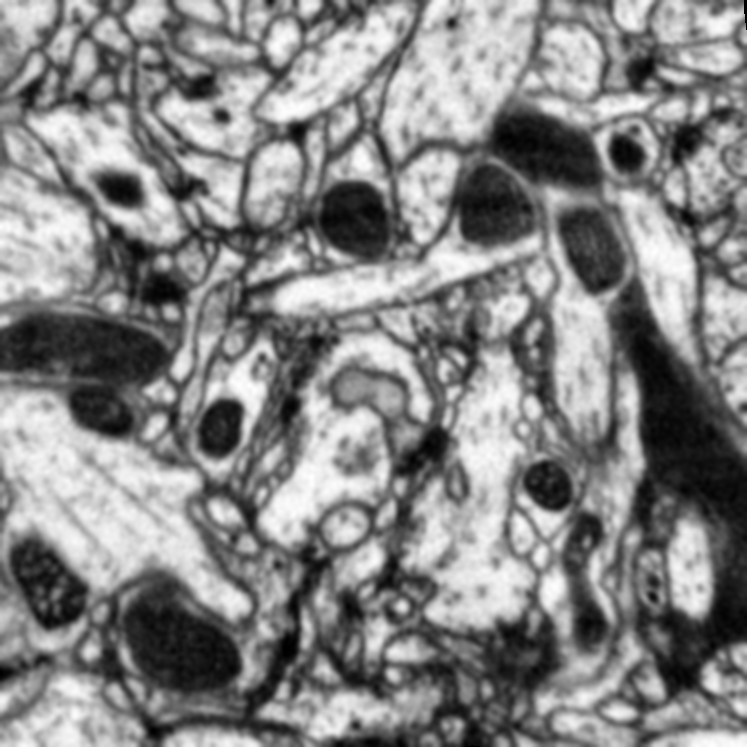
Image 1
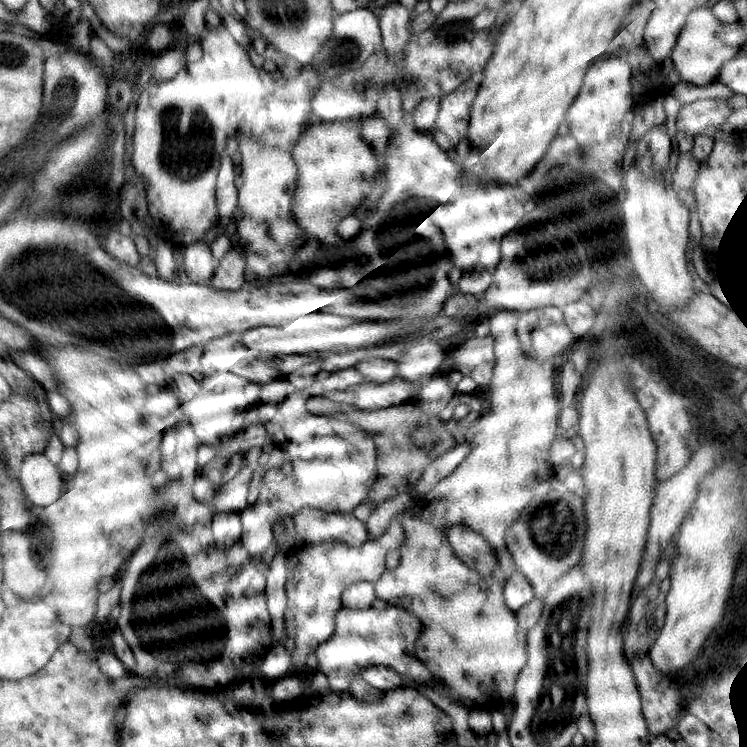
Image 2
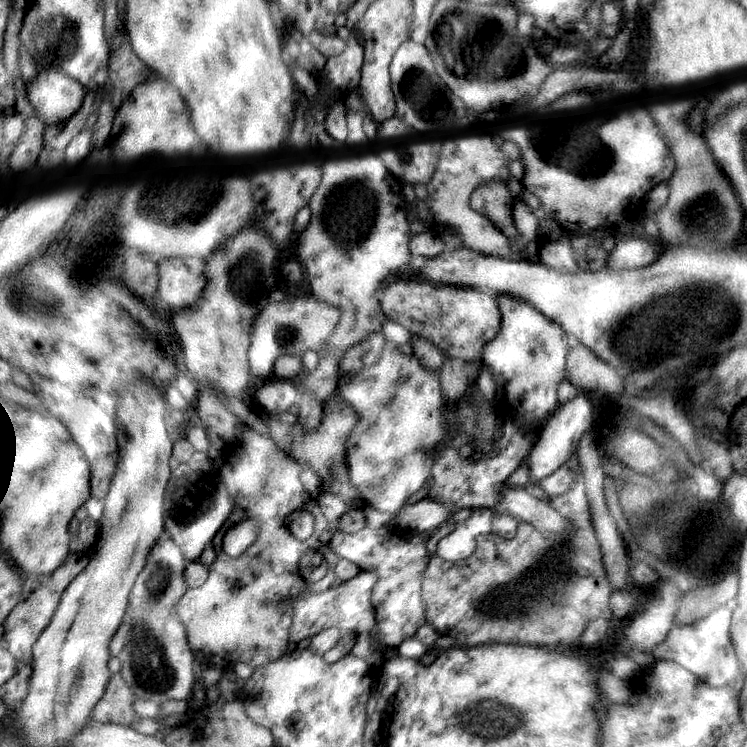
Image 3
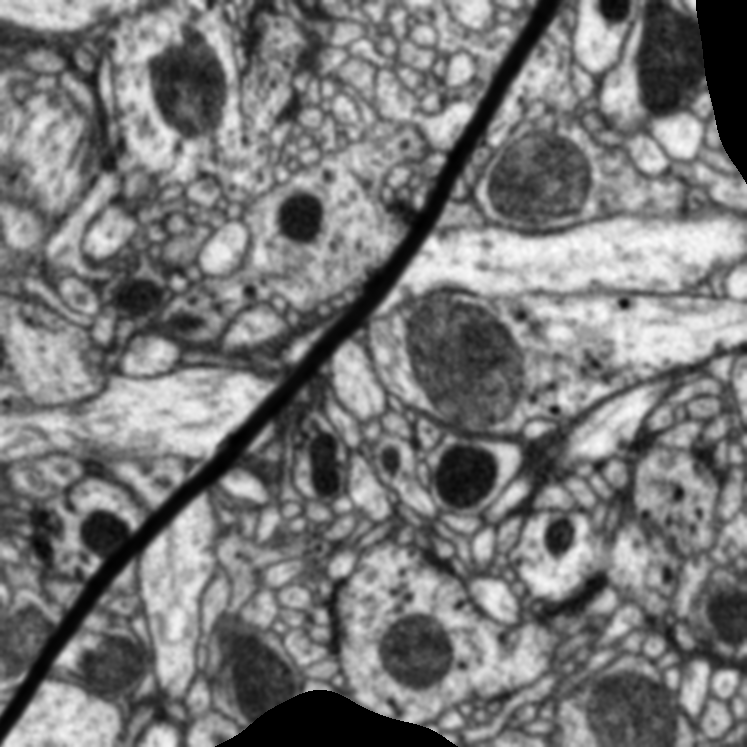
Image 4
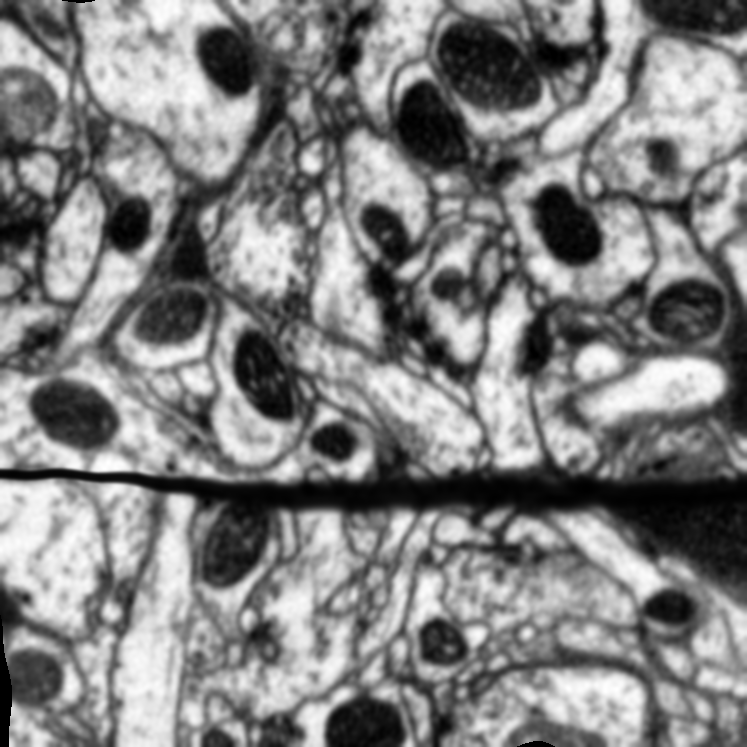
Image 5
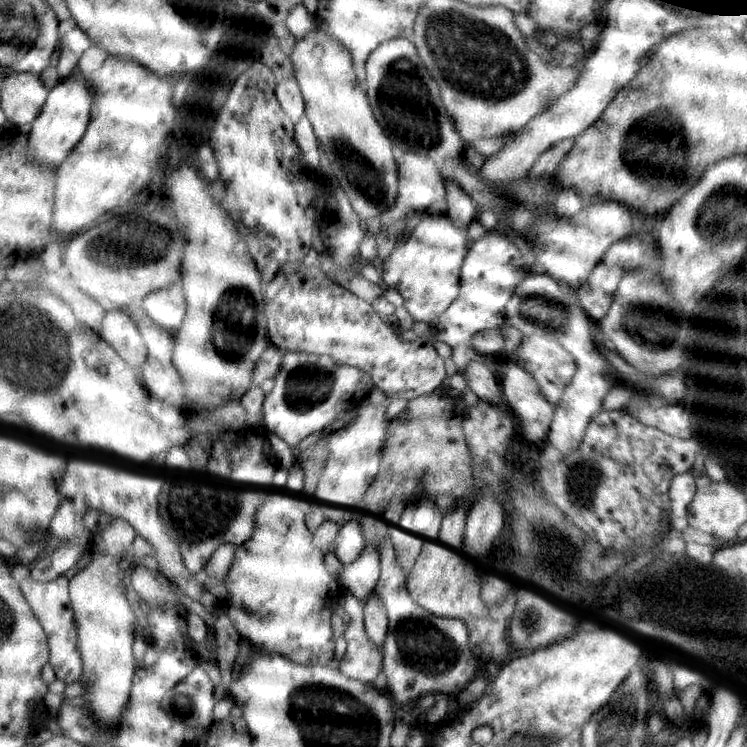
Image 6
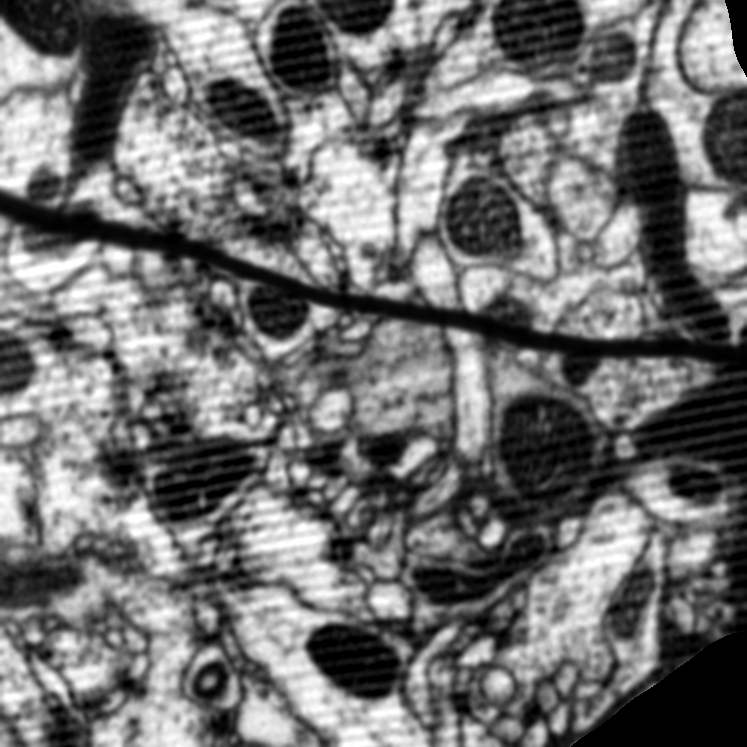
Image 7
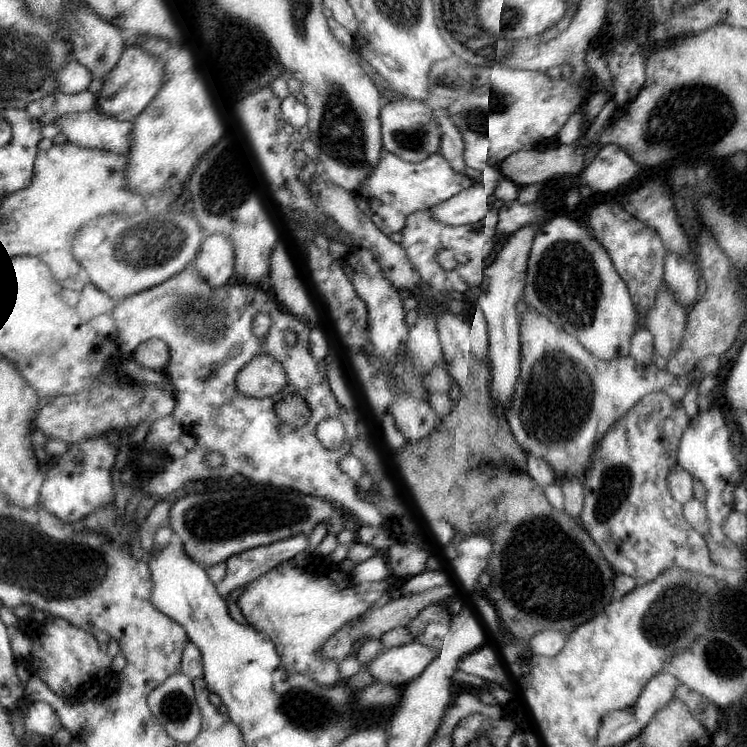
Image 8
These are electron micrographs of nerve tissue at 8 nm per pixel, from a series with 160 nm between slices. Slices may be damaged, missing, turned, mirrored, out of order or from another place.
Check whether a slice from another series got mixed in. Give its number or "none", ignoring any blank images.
4

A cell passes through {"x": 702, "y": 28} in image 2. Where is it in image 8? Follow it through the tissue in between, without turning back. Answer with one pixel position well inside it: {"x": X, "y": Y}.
{"x": 94, "y": 128}

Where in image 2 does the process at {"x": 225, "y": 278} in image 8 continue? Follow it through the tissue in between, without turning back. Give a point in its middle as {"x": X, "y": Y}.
{"x": 541, "y": 332}

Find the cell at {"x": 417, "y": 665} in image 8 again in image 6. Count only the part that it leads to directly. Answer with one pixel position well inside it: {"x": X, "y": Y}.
{"x": 363, "y": 660}

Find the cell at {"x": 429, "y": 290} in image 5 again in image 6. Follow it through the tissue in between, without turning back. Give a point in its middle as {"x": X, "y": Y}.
{"x": 426, "y": 270}

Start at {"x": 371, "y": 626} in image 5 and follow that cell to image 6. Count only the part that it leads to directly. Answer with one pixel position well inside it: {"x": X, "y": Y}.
{"x": 363, "y": 575}

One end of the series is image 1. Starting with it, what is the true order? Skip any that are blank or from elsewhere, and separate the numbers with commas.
1, 2, 3, 5, 6, 7, 8

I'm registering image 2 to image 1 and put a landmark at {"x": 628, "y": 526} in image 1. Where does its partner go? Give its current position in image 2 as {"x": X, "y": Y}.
{"x": 634, "y": 581}

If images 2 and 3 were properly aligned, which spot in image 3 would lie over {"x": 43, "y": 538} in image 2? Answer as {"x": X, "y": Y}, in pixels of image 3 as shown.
{"x": 709, "y": 542}

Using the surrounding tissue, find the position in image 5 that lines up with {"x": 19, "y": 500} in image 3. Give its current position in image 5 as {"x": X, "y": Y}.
{"x": 39, "y": 589}

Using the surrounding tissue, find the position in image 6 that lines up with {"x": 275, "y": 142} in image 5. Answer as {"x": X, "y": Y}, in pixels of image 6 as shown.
{"x": 252, "y": 85}

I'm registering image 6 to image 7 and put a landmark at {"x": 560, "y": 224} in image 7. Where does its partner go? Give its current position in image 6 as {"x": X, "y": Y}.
{"x": 626, "y": 355}

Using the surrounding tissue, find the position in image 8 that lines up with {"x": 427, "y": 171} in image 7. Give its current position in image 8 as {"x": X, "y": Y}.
{"x": 520, "y": 224}

